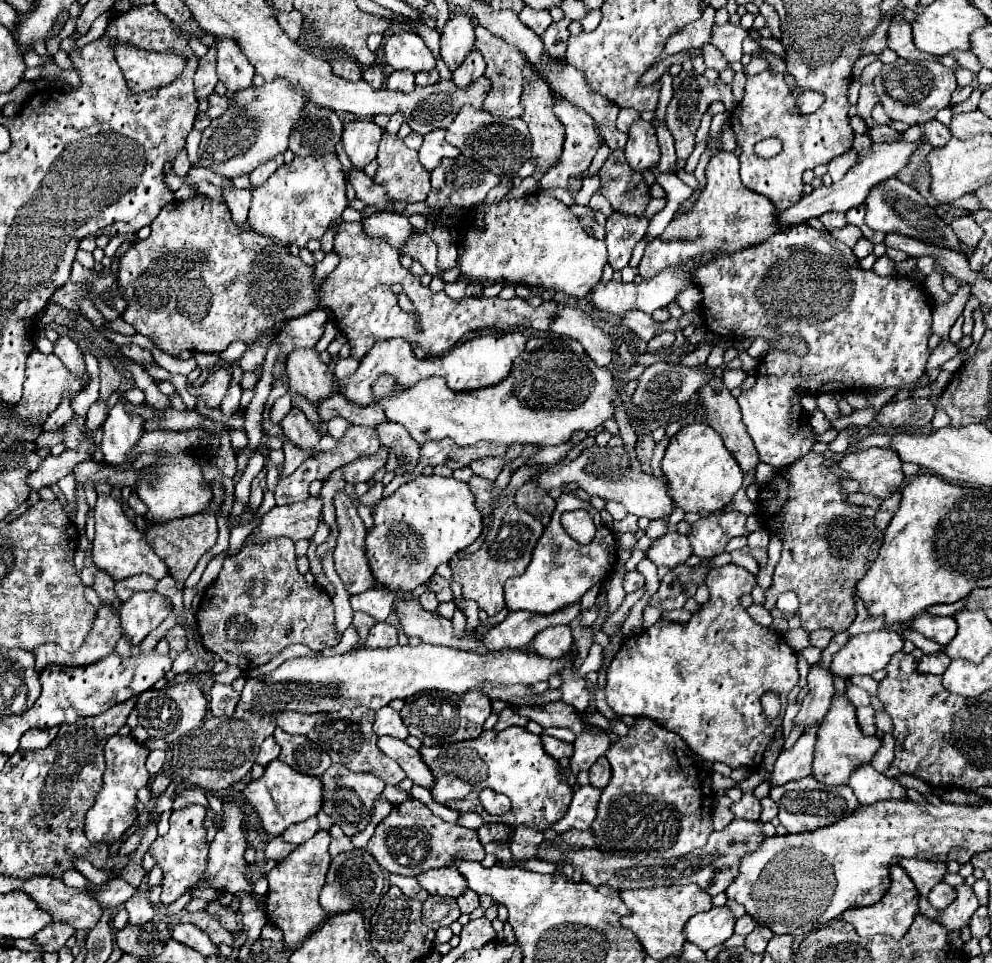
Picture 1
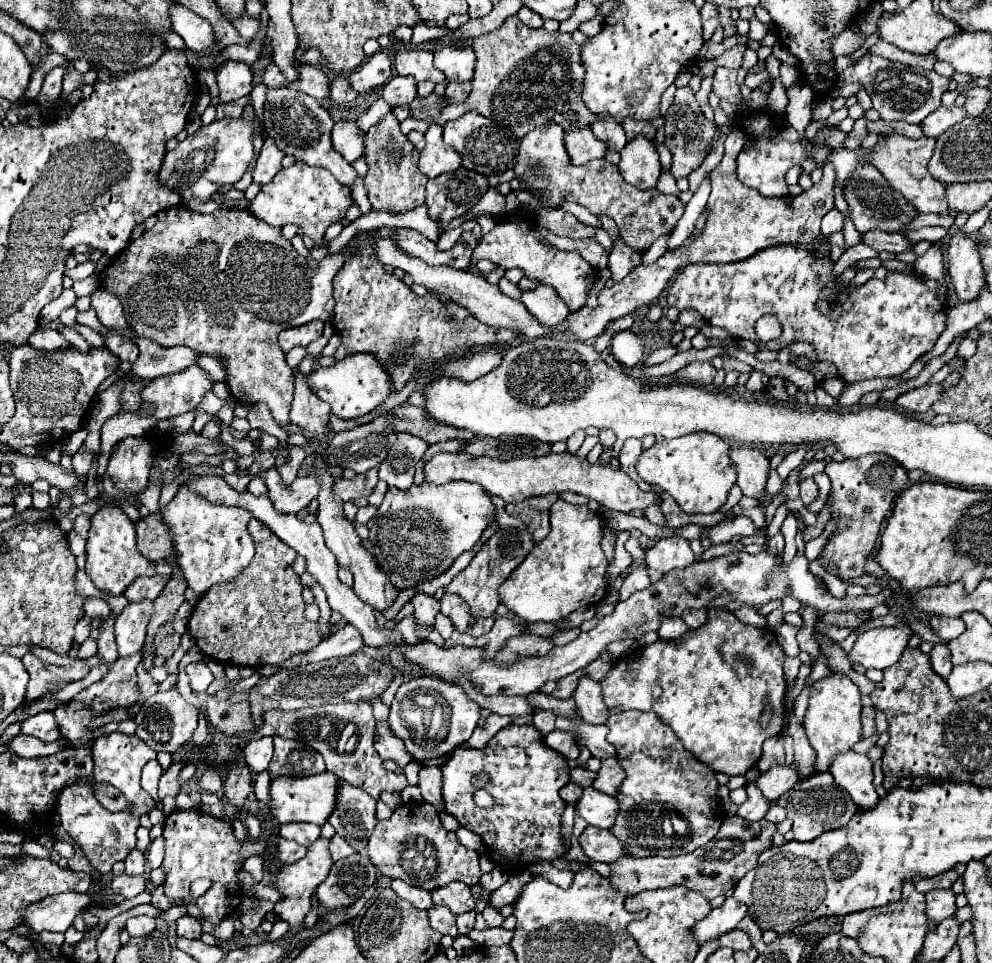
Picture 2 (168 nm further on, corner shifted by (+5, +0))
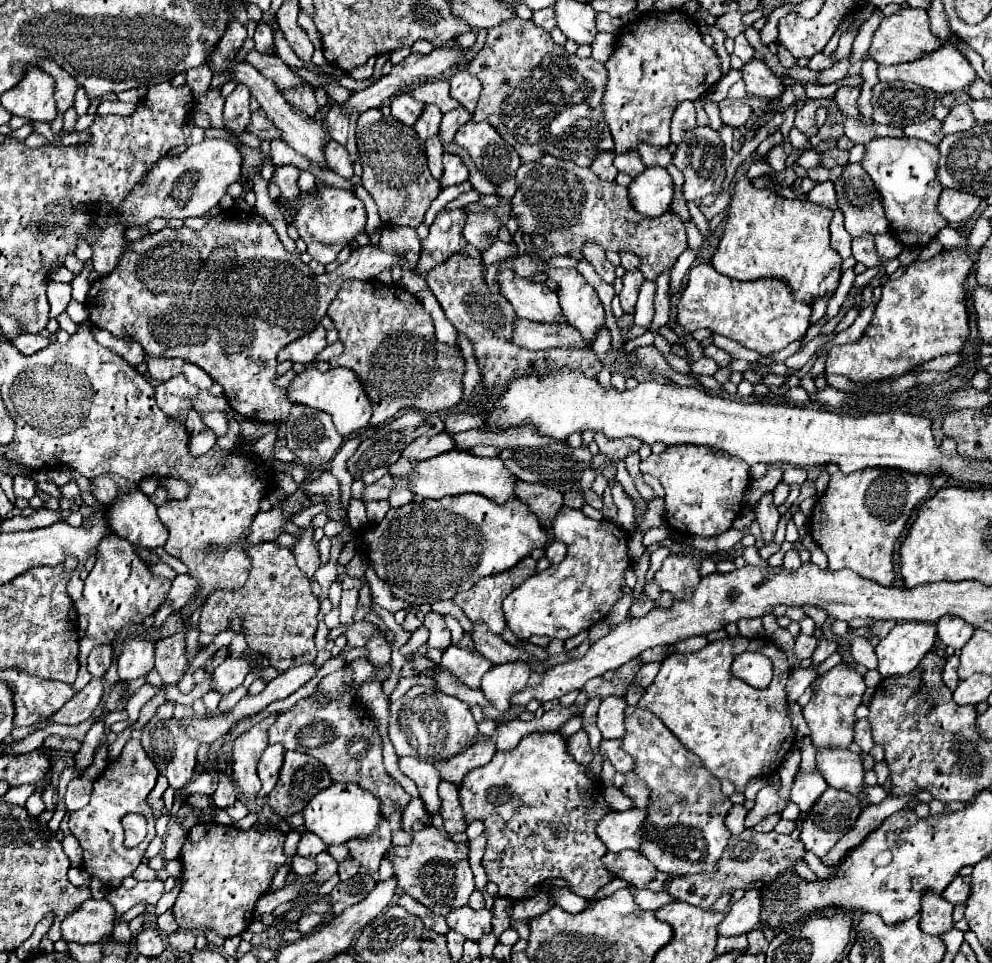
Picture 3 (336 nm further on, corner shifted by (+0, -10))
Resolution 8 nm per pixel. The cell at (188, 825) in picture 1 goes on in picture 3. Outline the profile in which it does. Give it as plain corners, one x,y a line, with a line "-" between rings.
214,822
190,828
180,856
184,880
172,906
180,930
212,930
222,938
238,936
250,926
256,900
268,892
272,876
286,862
284,836
278,828
260,832

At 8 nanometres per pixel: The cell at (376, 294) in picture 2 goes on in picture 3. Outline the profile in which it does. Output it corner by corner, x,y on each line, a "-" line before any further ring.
348,280
332,300
328,316
344,344
344,352
330,366
350,368
358,374
374,404
370,426
378,426
406,408
442,412
460,402
466,372
464,356
458,348
434,340
432,316
408,290
394,284
386,286
378,280

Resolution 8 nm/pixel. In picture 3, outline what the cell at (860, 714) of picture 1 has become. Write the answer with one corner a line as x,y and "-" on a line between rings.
866,718
858,720
858,724
856,724
856,736
854,736
854,742
856,742
864,752
870,752
870,748
874,746
872,728
870,728
870,722
868,722

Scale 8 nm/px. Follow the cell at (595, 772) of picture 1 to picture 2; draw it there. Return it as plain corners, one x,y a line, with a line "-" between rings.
607,758
607,760
603,760
603,766
599,770
599,776
597,776
593,788
601,790
609,796
617,796
617,790
623,780
625,780
625,770
621,770
621,764
617,764
617,758

